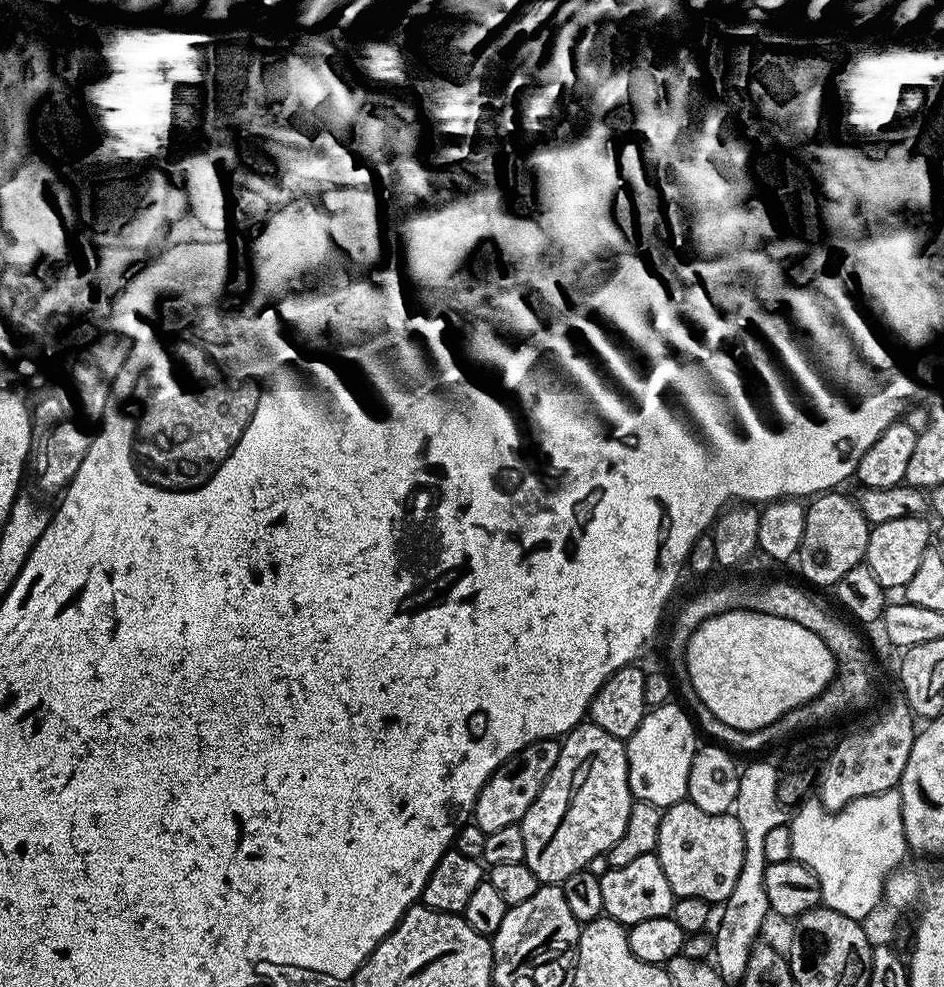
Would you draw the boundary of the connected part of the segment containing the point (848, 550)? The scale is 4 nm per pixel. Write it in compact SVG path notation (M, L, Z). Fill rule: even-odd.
M840 490L819 493L807 505L804 514L804 529L798 553L800 572L810 583L820 588L831 589L838 578L842 578L842 574L864 563L870 525L855 499L851 495L843 496L842 493Z

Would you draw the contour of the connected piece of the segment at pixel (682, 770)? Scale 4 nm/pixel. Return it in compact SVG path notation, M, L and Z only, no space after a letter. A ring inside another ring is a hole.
M667 702L645 711L638 730L628 737L628 781L633 797L654 802L661 810L679 804L687 797L687 778L698 749L697 725L693 717L675 702Z

